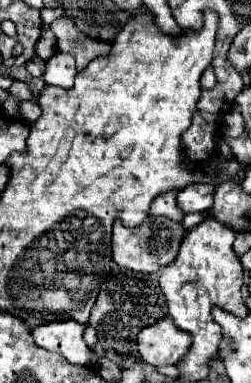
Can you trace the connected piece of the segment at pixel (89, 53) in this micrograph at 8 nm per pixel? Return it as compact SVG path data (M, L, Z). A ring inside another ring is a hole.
M61 22L51 26L51 30L57 34L57 48L63 50L63 52L71 52L75 56L75 60L77 60L79 70L83 70L93 58L109 54L109 42L79 36L77 32L73 32L73 34L65 32L63 26L65 24L61 24Z

